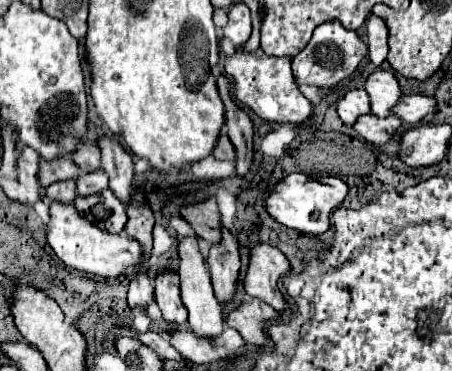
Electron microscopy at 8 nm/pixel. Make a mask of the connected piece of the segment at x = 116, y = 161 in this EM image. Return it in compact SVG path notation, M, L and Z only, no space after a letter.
M98 138L102 168L110 178L110 188L118 200L130 202L134 192L134 162L116 138Z

